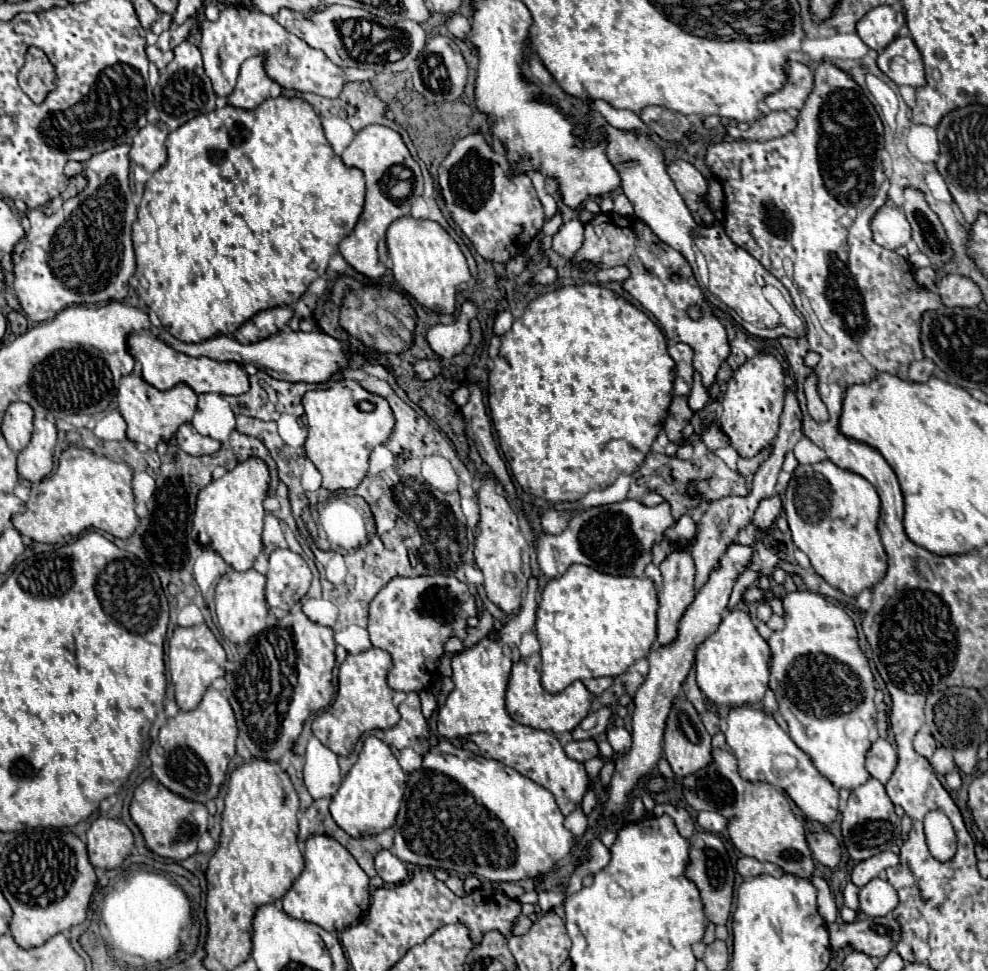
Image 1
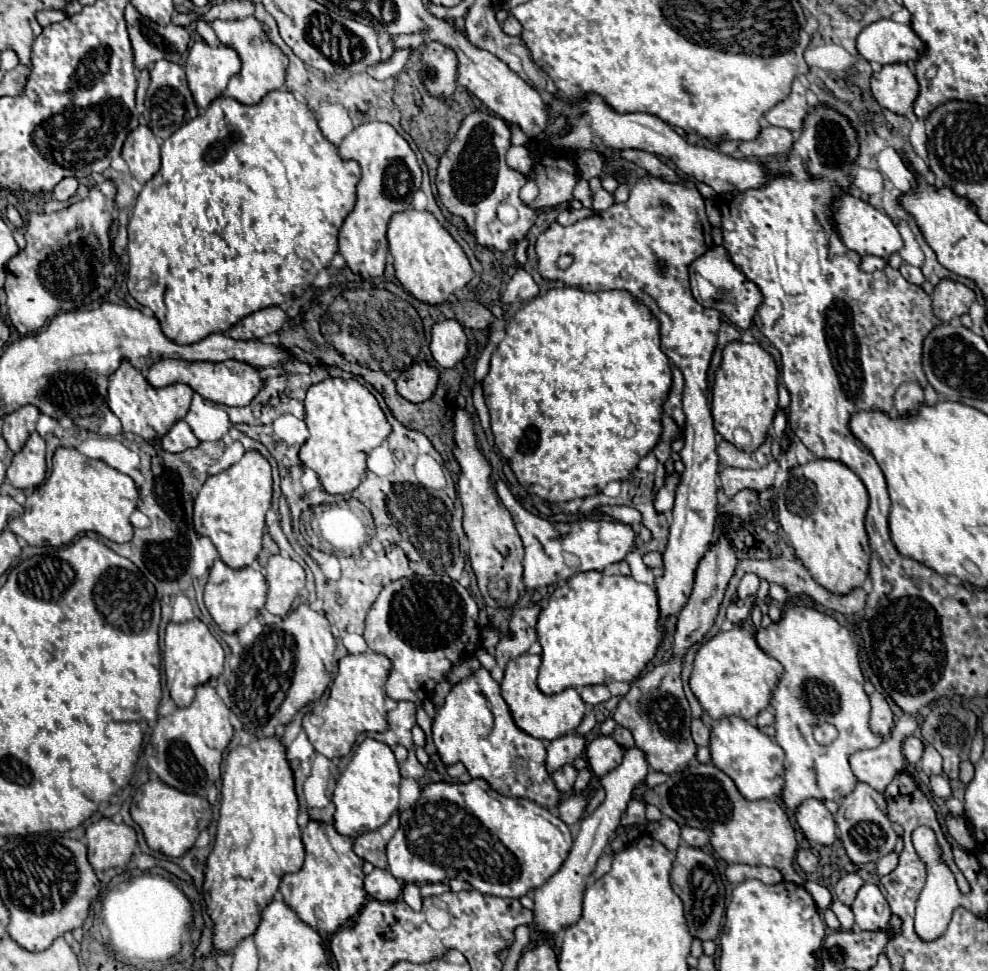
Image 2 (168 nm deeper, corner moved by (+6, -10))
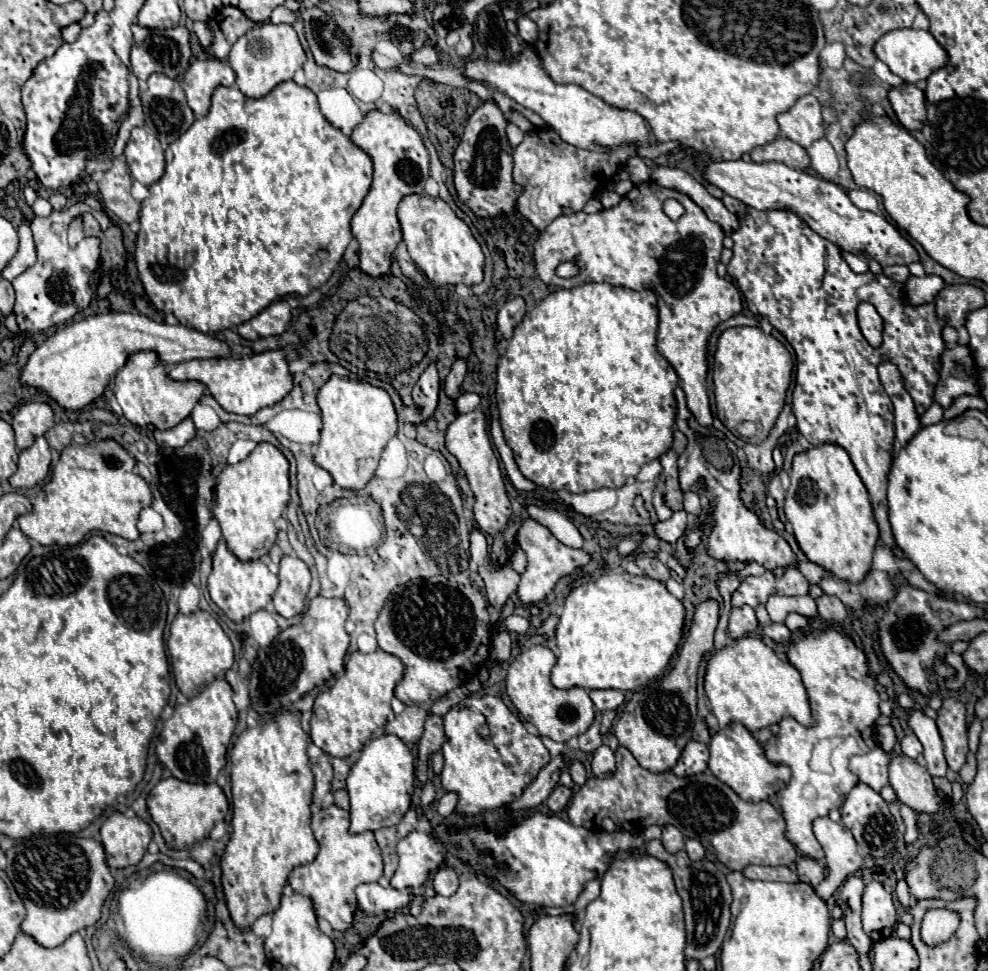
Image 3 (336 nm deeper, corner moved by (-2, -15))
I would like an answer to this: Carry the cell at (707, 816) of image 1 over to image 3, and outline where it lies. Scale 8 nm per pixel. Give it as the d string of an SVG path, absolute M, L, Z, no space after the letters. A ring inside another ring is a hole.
M688 839L688 841L686 841L686 853L688 853L688 857L690 857L692 861L704 859L704 847L702 847L702 843L696 841L696 839Z

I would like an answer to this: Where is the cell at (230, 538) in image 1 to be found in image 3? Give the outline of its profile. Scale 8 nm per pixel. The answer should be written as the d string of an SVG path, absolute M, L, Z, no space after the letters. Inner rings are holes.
M258 443L256 449L240 463L226 465L218 475L214 517L222 527L222 535L230 551L238 559L262 559L276 541L276 521L290 501L290 463L284 453L270 445Z

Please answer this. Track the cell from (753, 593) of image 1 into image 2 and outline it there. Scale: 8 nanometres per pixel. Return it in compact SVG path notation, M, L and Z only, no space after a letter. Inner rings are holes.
M732 602L732 604L728 606L726 616L728 616L728 620L730 620L730 622L740 624L742 620L746 620L746 618L748 618L748 608L746 608L746 606L738 606L738 604L734 604L734 602Z

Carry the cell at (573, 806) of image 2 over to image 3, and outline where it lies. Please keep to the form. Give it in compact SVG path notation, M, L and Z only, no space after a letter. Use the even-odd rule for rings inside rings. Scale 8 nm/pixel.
M618 747L616 751L616 771L612 777L596 779L590 777L570 799L568 803L568 817L572 825L586 827L586 829L600 829L600 823L604 817L610 817L618 829L640 833L640 825L674 825L680 829L680 833L686 839L698 839L702 843L712 845L716 851L716 857L722 865L726 865L732 871L742 871L746 865L790 865L796 861L796 849L794 845L784 837L784 819L782 813L776 811L776 807L768 801L748 803L742 801L728 785L720 783L710 771L692 775L692 777L676 777L672 771L664 773L652 773L642 769L632 753L624 747Z

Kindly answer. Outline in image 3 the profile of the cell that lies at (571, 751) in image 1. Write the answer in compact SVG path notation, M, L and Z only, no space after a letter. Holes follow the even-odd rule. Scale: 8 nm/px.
M558 785L558 787L552 791L552 795L546 799L546 807L548 807L552 813L562 811L562 809L568 805L570 797L572 797L572 789Z

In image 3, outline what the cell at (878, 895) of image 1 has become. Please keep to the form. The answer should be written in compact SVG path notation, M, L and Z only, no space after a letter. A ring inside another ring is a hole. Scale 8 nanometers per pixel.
M870 881L862 895L862 927L872 941L892 935L892 927L898 921L892 895L878 881Z

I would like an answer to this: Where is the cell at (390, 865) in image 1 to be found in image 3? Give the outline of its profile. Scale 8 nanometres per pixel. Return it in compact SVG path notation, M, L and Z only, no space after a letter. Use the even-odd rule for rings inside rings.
M364 883L356 887L358 907L364 915L382 915L382 913L396 913L410 905L408 891L396 891L392 887L382 887L380 883Z

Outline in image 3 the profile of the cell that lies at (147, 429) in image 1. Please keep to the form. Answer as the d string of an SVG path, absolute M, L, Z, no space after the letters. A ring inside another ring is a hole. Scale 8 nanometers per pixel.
M138 351L128 357L124 367L116 373L114 395L122 407L124 417L134 425L152 425L156 429L170 429L178 425L192 413L192 407L200 401L204 393L204 383L200 381L174 381L166 375L158 353Z

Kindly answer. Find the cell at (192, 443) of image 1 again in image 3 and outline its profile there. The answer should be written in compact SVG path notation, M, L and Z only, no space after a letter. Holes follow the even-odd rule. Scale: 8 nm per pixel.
M186 417L182 423L178 423L172 429L152 429L152 435L158 443L158 447L184 447L184 443L188 443L194 435L196 435L196 427L192 423L190 417Z

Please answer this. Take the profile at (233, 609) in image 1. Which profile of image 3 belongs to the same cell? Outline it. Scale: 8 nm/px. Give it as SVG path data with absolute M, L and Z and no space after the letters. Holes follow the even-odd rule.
M220 539L216 551L212 553L212 573L208 577L208 591L212 601L232 619L232 621L242 621L250 617L254 611L264 609L270 601L272 595L278 587L278 577L260 561L242 561L230 549L226 547L226 541Z

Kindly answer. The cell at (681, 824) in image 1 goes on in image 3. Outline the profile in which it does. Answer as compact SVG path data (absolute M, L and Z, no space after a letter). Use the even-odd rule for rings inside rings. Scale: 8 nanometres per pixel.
M664 825L662 827L662 839L660 841L662 841L662 845L664 845L664 849L668 853L676 853L676 851L684 849L682 833L676 827L672 827L672 825Z

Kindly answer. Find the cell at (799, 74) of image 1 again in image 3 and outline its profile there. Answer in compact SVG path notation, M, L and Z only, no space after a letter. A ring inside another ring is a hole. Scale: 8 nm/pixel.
M814 95L800 97L790 111L778 115L782 135L808 149L814 141L824 137L824 121L820 109L822 107Z

